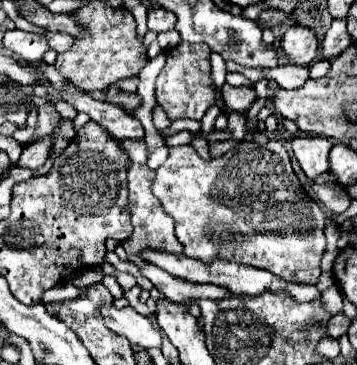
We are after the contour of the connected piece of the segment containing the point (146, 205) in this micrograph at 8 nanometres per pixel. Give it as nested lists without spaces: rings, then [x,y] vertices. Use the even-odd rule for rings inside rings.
[[[128,163],[128,207],[130,207],[130,221],[132,221],[132,235],[122,241],[122,247],[128,255],[138,255],[140,251],[168,251],[168,253],[180,253],[182,243],[174,235],[174,221],[170,215],[164,213],[160,201],[152,195],[152,175],[154,171],[148,169],[148,165],[136,165]]]

